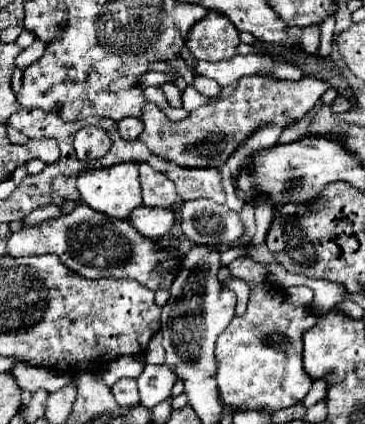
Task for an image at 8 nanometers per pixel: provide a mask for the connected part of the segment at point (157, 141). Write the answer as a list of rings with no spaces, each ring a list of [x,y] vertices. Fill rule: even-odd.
[[[261,75],[243,77],[237,81],[233,95],[209,99],[207,105],[195,109],[183,121],[169,121],[157,105],[149,103],[149,107],[145,107],[145,115],[141,115],[145,131],[139,139],[149,145],[153,155],[181,163],[183,167],[221,169],[227,157],[251,135],[251,131],[265,123],[287,123],[305,117],[327,89],[329,83],[315,77],[303,77],[301,81],[279,81]]]

